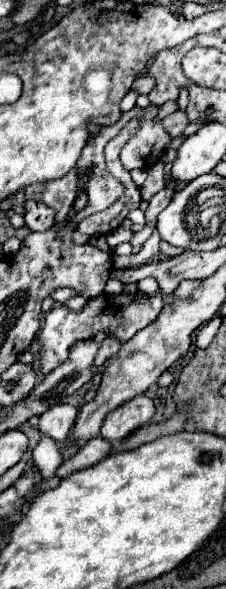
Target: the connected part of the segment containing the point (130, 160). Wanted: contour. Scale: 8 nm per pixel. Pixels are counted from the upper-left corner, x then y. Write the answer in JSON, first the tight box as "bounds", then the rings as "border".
{"bounds":[120,107,170,169],"border":[[[148,107],[142,111],[144,115],[140,117],[140,129],[130,137],[120,153],[122,165],[126,169],[150,169],[164,155],[166,143],[170,141],[170,135],[164,131],[162,123],[154,121],[158,107]]]}

